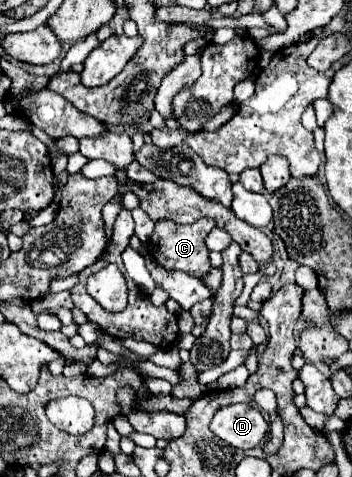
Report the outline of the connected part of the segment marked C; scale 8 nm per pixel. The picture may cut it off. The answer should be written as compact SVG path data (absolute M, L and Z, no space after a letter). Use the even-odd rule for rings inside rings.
M201 218L201 220L187 224L187 226L179 226L169 220L161 220L159 224L155 224L155 230L151 234L149 254L151 254L151 258L155 258L155 262L159 262L167 270L181 270L181 272L201 278L211 270L205 238L213 228L215 228L215 222L211 218Z

